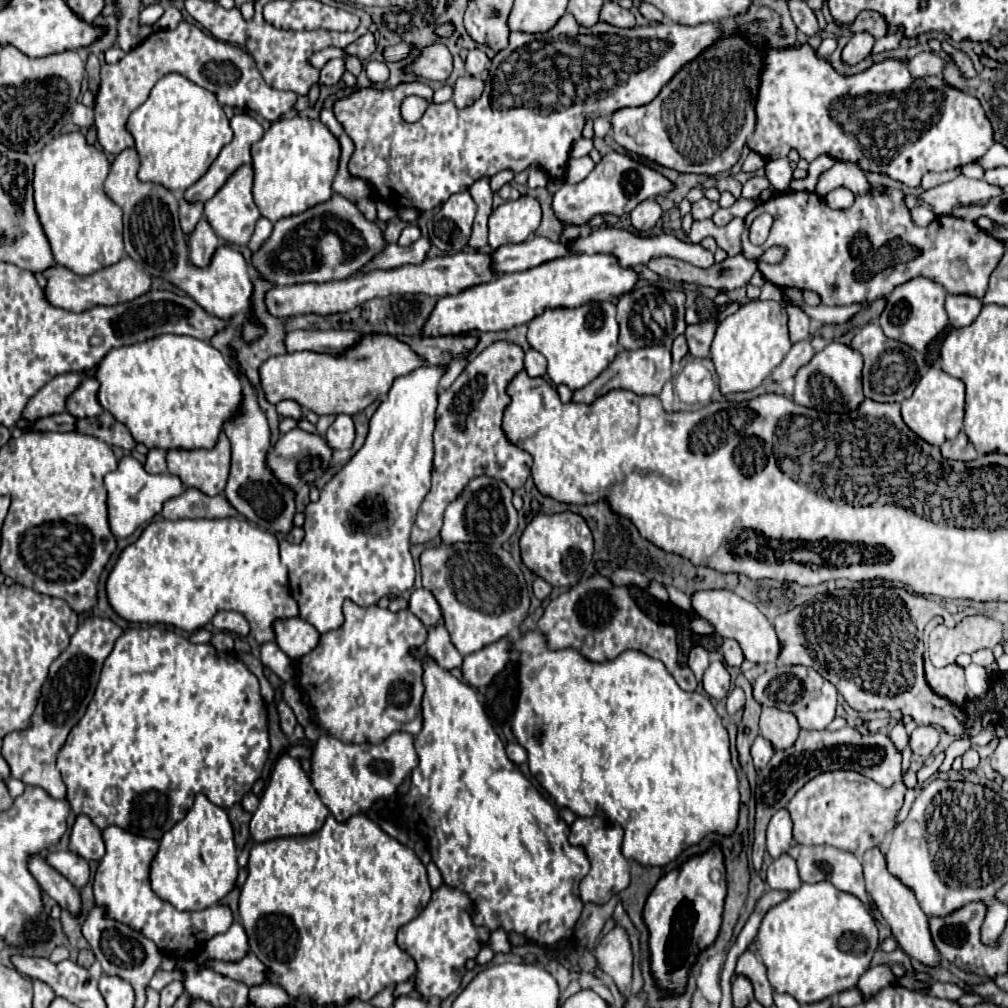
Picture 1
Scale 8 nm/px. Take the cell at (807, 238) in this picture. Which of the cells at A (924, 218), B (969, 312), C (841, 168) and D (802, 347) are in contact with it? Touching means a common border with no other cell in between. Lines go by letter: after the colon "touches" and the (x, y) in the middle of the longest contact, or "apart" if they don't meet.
A: touches (916, 223)
B: touches (965, 295)
C: touches (865, 191)
D: apart

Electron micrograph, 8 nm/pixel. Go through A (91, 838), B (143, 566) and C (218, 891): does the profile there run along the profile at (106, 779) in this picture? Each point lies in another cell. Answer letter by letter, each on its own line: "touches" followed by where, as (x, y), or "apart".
A: touches (91, 820)
B: touches (179, 631)
C: touches (191, 807)

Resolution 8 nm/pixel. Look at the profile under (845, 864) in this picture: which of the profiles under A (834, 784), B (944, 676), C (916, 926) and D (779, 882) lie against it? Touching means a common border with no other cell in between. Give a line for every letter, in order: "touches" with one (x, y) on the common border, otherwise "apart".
A: touches (833, 847)
B: apart
C: touches (864, 878)
D: touches (796, 867)

